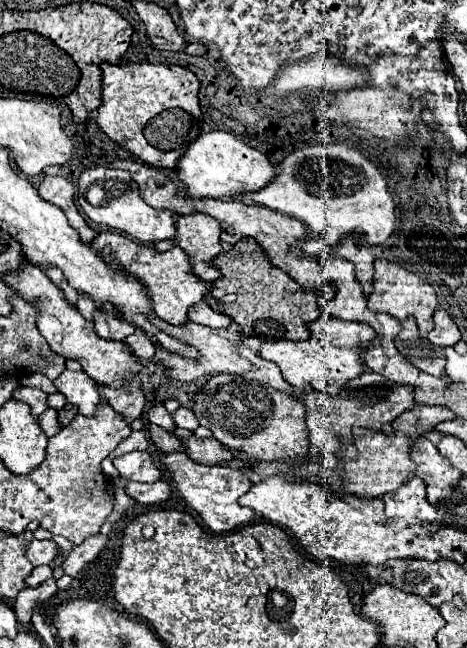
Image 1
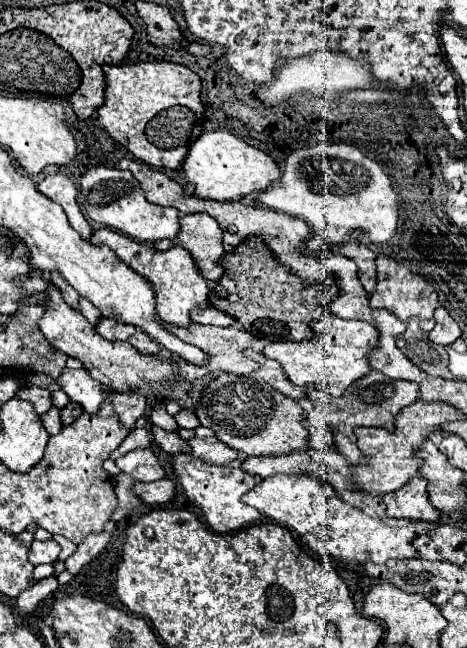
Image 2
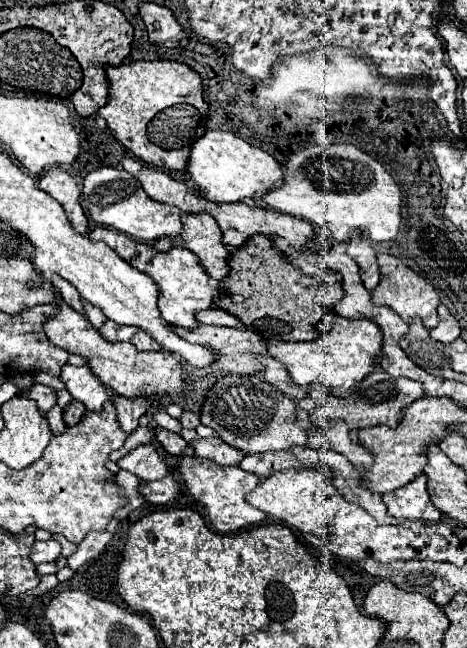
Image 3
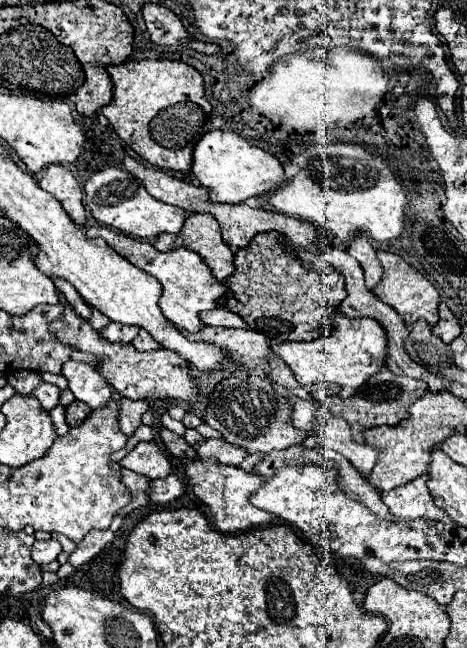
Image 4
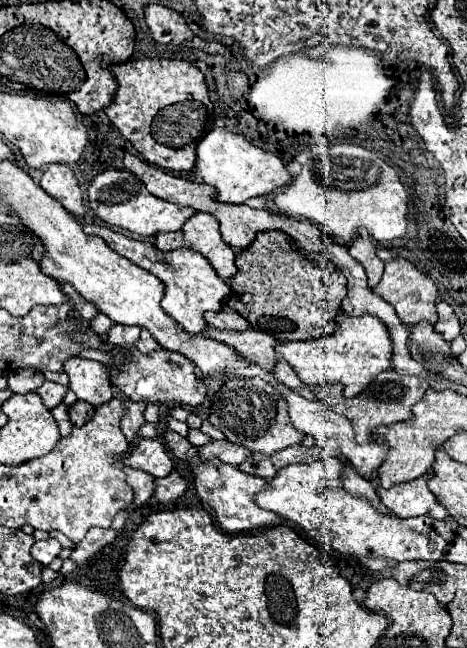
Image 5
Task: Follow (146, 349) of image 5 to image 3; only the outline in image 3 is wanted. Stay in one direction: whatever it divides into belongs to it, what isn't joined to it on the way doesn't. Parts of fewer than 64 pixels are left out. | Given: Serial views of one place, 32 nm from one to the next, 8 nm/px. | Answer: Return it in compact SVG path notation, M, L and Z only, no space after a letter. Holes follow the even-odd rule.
M136 332L136 336L132 338L132 344L140 350L140 352L148 352L148 350L160 350L160 344L156 344L156 340L152 340L152 336L148 336L146 332Z

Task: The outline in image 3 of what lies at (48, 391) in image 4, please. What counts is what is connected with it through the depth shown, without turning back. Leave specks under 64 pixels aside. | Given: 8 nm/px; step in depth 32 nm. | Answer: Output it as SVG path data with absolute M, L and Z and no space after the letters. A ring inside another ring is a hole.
M36 384L30 392L26 392L22 396L36 400L40 412L48 412L56 404L56 390L52 386L46 386L46 384Z

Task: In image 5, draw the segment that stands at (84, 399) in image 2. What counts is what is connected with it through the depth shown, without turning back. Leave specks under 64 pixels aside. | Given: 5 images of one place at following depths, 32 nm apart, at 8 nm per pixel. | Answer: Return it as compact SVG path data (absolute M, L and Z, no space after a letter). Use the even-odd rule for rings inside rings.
M72 356L64 364L64 372L70 378L72 392L76 392L80 400L92 406L98 406L112 398L106 364L96 362L96 360L86 360L80 356Z

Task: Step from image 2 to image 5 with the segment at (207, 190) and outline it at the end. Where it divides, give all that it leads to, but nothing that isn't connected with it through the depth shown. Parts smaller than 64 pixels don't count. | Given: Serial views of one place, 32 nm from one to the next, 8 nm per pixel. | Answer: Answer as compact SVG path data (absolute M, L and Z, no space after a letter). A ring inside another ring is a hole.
M214 128L210 134L206 134L200 140L196 154L196 172L202 176L206 184L218 190L220 202L242 204L252 196L266 196L270 192L276 192L292 180L290 172L278 156L254 146L244 136L228 132L224 128Z

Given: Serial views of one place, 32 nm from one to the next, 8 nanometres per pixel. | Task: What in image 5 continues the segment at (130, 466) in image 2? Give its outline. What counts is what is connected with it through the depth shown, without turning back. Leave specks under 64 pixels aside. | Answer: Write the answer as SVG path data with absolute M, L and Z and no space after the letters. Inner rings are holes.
M158 438L140 440L138 448L132 450L130 456L124 462L128 466L132 466L132 468L150 472L156 478L168 476L172 472L172 468L174 468L174 462L172 462L166 446Z

